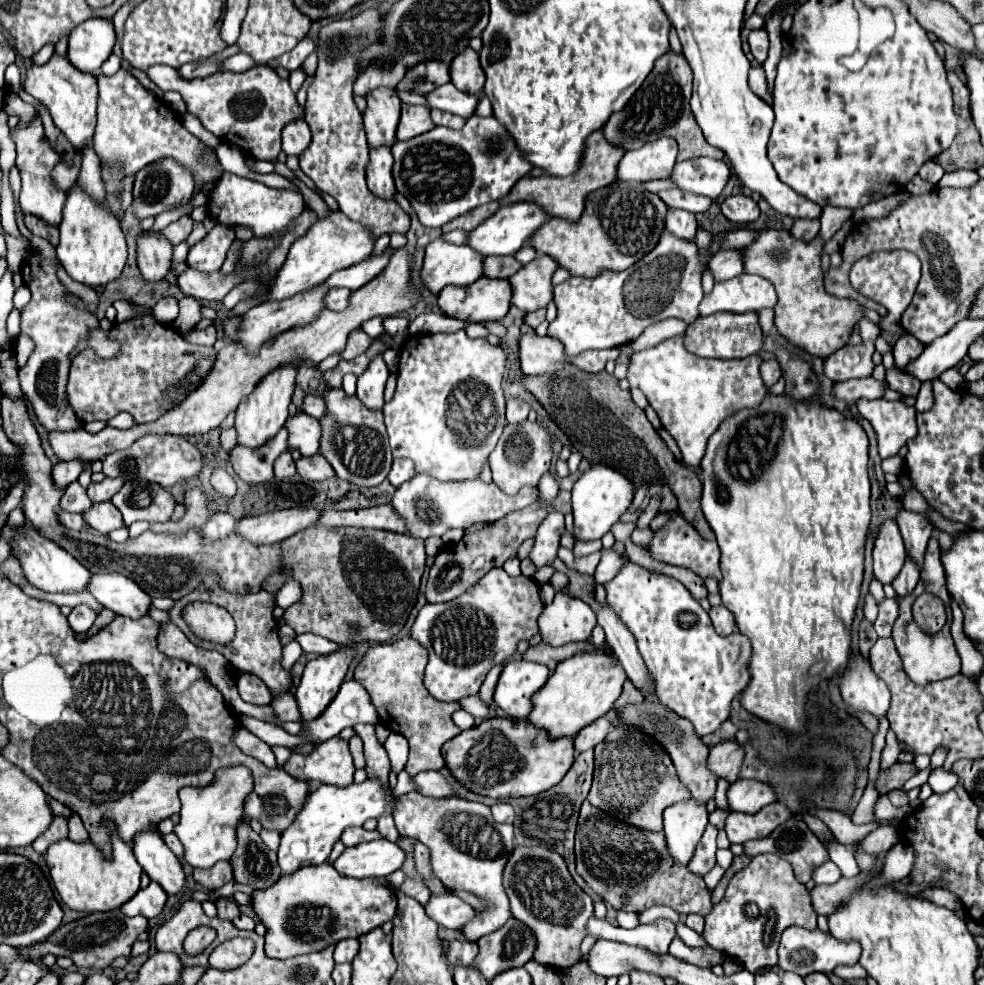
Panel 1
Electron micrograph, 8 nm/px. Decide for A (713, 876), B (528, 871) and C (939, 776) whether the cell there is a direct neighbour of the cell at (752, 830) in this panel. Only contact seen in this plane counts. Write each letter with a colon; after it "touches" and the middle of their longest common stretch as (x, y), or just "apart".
A: apart
B: apart
C: apart

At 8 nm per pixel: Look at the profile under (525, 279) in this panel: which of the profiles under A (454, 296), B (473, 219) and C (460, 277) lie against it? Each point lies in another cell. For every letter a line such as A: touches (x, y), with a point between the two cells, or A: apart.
A: touches (510, 291)
B: apart
C: apart

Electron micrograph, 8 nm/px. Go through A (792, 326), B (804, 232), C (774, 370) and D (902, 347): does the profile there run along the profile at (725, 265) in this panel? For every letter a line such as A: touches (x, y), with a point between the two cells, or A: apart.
A: touches (743, 260)
B: apart
C: apart
D: apart

